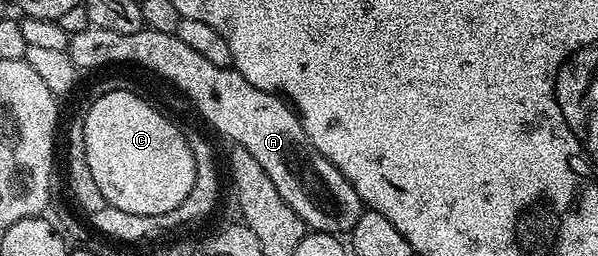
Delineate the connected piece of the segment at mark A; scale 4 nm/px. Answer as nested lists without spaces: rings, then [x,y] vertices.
[[[90,26],[69,38],[67,52],[81,72],[112,67],[115,63],[133,63],[173,83],[218,134],[233,139],[233,144],[246,149],[266,169],[266,177],[274,181],[274,189],[282,193],[282,201],[302,217],[305,228],[344,237],[358,225],[358,217],[366,210],[364,203],[348,178],[314,149],[295,110],[281,96],[250,85],[231,66],[219,67],[214,60],[207,59],[205,52],[196,52],[171,30],[143,29],[121,34]]]

